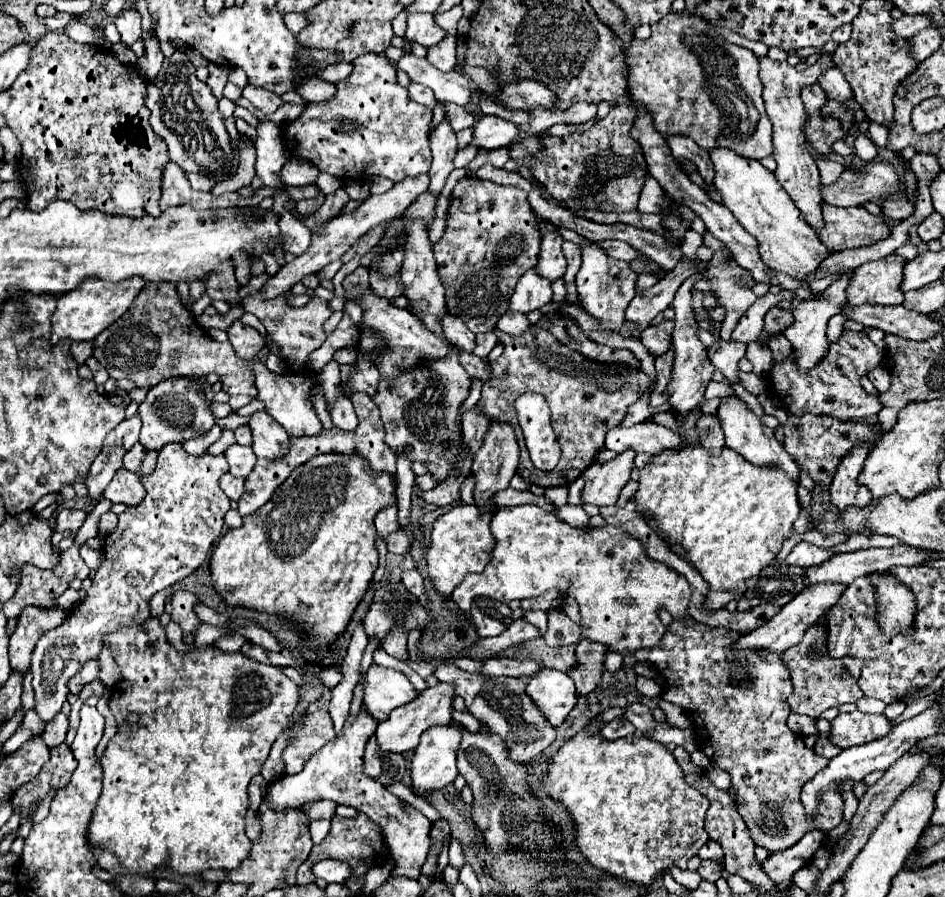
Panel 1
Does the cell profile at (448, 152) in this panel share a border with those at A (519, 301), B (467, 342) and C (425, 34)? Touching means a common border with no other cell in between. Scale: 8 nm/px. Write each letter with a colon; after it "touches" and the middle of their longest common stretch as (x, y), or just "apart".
A: apart
B: apart
C: apart

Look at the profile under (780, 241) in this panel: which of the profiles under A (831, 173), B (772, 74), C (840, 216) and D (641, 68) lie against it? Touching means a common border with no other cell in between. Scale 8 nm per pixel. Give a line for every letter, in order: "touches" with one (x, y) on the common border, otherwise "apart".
A: apart
B: touches (792, 201)
C: touches (820, 240)
D: touches (735, 152)

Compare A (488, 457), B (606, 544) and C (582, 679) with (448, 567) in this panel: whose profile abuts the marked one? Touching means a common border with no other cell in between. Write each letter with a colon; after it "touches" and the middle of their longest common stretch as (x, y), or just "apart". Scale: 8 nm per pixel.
A: touches (483, 507)
B: touches (491, 530)
C: apart

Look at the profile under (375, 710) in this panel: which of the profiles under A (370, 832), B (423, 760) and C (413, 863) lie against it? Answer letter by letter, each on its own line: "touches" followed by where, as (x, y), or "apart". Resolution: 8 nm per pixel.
A: apart
B: apart
C: touches (370, 715)

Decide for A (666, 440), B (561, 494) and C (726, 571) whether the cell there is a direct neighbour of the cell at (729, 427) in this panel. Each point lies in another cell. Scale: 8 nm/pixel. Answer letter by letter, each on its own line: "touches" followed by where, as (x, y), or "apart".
A: apart
B: apart
C: touches (761, 465)

